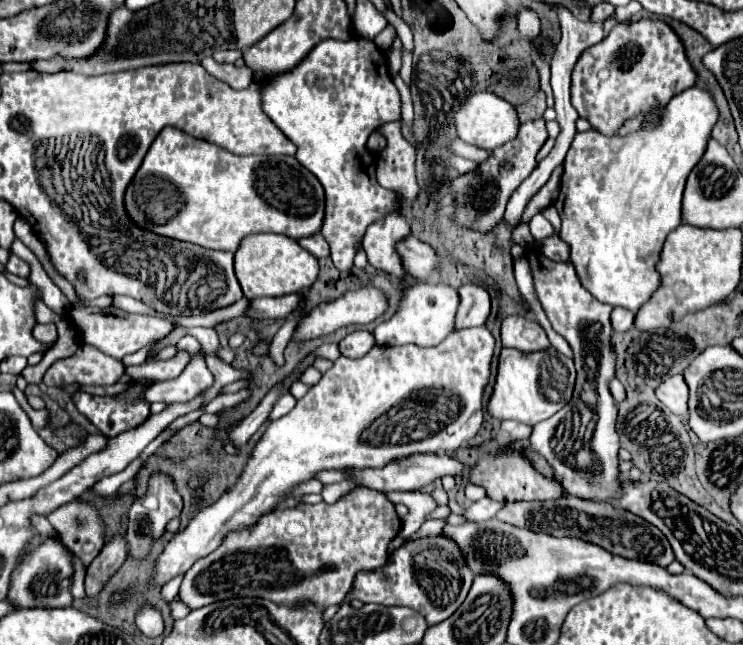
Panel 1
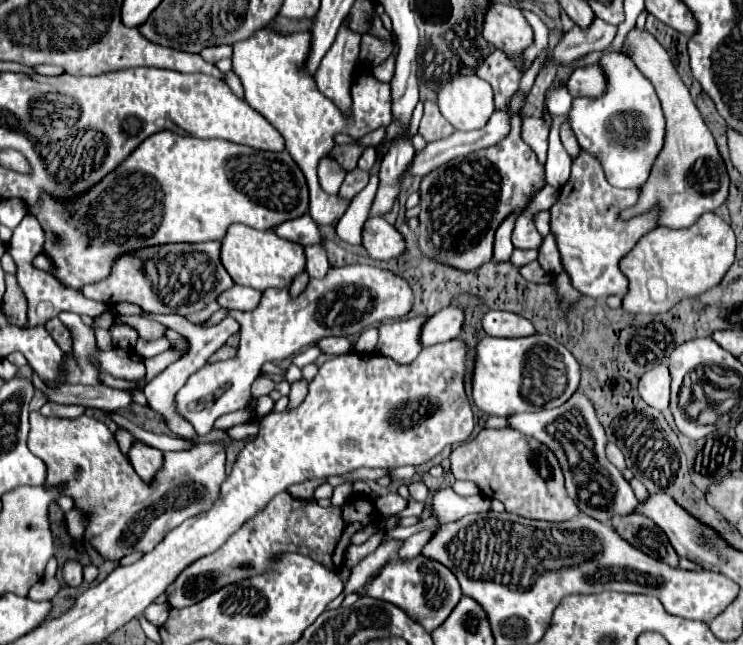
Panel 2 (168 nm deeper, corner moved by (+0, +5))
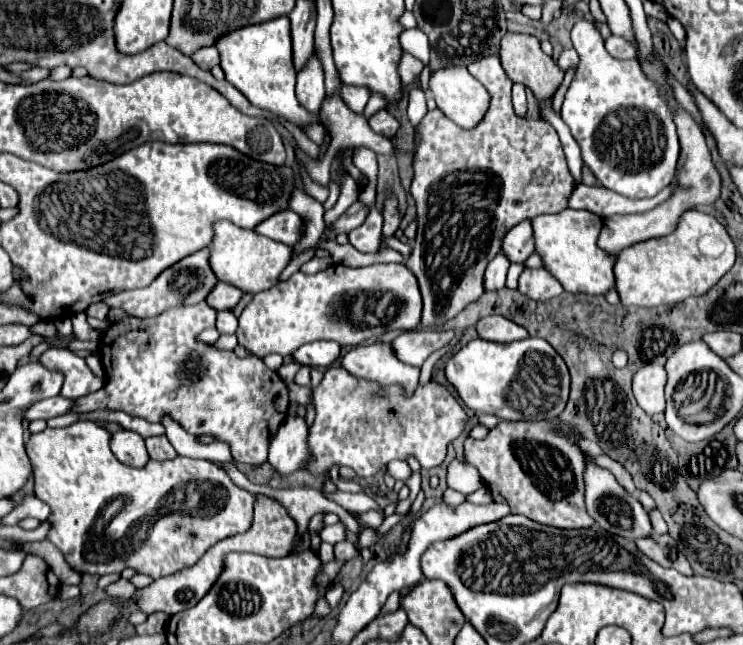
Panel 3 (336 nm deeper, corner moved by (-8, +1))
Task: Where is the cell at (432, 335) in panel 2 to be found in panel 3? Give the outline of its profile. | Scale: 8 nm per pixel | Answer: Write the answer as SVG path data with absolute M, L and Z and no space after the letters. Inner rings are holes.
M412 329L396 335L390 341L394 355L408 365L422 367L430 353L444 347L454 337L454 331L430 331L430 329Z

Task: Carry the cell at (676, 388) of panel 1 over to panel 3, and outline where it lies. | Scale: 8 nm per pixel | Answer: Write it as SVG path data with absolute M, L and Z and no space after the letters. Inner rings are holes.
M650 361L648 365L640 367L632 379L632 391L638 405L648 413L662 413L664 411L664 383L666 383L665 363Z

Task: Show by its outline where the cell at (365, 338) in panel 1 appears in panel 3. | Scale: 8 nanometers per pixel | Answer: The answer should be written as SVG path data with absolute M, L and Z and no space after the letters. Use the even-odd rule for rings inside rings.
M316 341L306 343L304 347L292 353L292 361L308 367L328 367L340 357L340 345L332 341Z

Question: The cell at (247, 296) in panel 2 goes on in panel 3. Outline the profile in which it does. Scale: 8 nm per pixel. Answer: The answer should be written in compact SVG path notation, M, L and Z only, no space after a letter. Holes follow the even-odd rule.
M216 283L214 289L208 293L206 297L206 303L216 309L216 311L222 311L222 309L228 309L228 307L236 307L238 301L242 299L242 291L236 289L236 287L228 287L228 283Z

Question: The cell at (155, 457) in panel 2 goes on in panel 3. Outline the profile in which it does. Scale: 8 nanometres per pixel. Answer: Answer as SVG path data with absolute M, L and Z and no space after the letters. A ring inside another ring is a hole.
M120 429L120 431L112 433L110 449L120 463L130 465L130 467L138 467L138 469L144 467L150 459L148 451L144 447L144 439L134 431Z

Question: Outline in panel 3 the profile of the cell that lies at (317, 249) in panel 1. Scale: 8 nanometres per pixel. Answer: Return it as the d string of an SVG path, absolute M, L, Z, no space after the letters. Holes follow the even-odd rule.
M284 209L284 211L278 211L276 215L270 215L262 223L258 223L254 231L294 247L302 237L302 235L296 235L296 227L300 227L300 215L294 213L292 209Z

